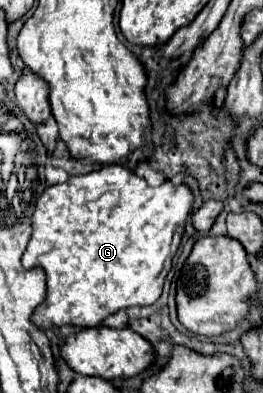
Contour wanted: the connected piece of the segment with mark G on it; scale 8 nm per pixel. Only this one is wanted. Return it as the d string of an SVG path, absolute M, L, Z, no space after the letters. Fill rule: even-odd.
M106 164L84 176L72 176L64 184L54 184L44 190L36 202L32 216L34 232L22 256L24 268L42 266L46 270L48 294L32 314L38 328L52 324L76 324L82 328L98 326L108 314L130 306L150 306L160 294L164 280L172 268L172 258L180 246L184 226L192 214L194 194L186 184L148 186L134 170L120 164Z

